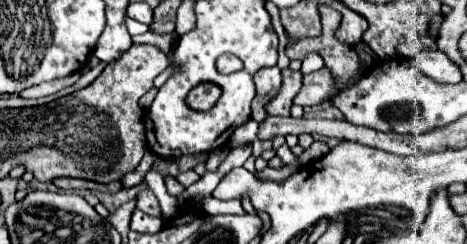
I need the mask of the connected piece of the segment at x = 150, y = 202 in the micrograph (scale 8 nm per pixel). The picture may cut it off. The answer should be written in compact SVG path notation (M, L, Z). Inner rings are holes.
M152 190L140 192L140 196L138 196L138 210L146 212L150 216L162 216L160 206L158 206L158 200L156 200L156 196L154 196Z

